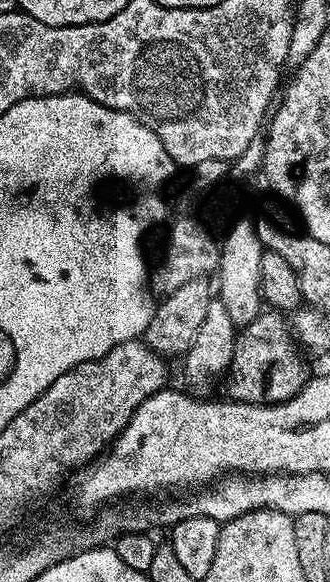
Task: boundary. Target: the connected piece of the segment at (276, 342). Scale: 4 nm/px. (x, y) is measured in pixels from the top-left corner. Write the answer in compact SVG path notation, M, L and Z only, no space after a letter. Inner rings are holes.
M280 312L258 313L251 323L240 326L227 374L228 396L248 405L278 405L291 399L307 380L305 361L301 355L303 353L294 338L290 322Z

